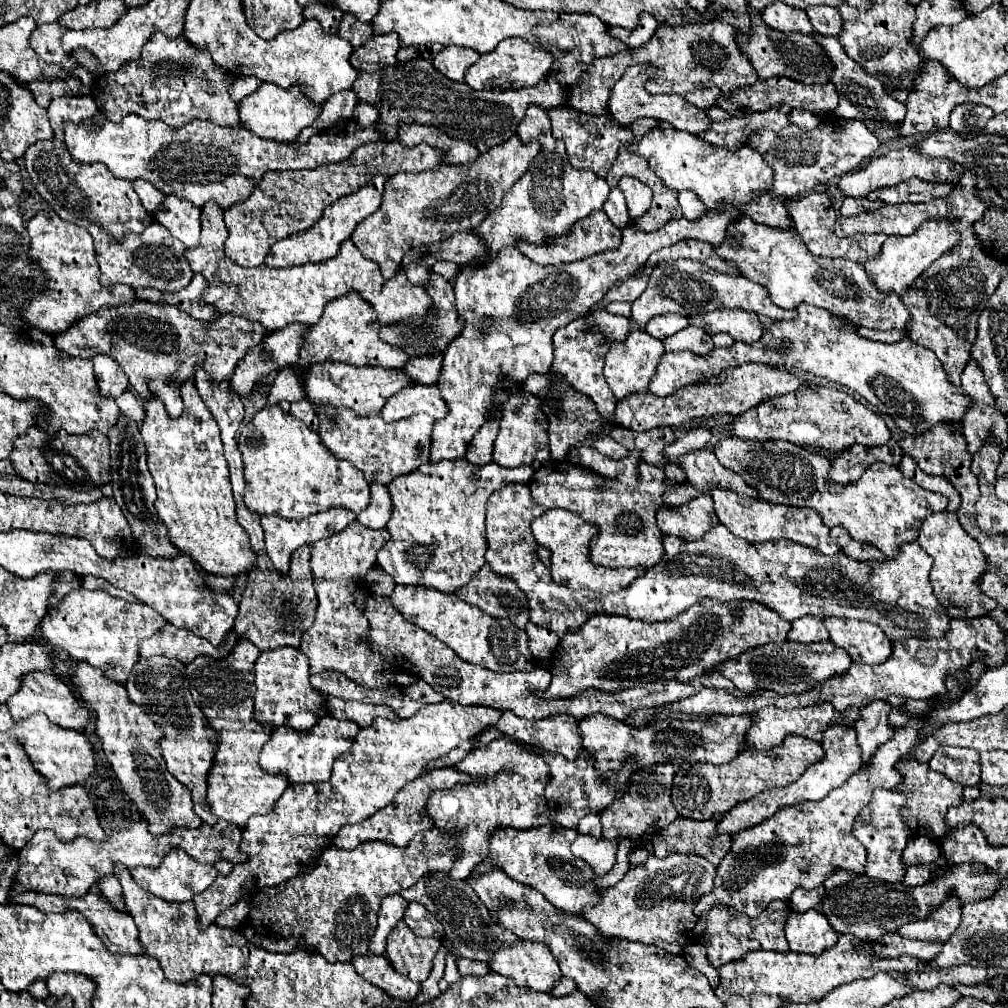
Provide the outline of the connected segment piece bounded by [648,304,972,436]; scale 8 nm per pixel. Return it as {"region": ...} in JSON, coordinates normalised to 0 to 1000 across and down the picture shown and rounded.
{"region":[[[804,302],[792,304],[792,315],[788,319],[768,319],[762,323],[752,339],[728,339],[724,345],[708,345],[704,353],[685,349],[657,351],[643,385],[651,393],[665,393],[677,383],[708,375],[724,363],[736,363],[742,359],[756,359],[772,363],[774,367],[800,369],[839,383],[841,387],[853,391],[873,411],[885,413],[889,423],[905,433],[913,433],[935,419],[940,419],[946,427],[952,427],[956,411],[964,403],[964,397],[956,391],[956,387],[942,381],[938,367],[931,355],[927,355],[925,347],[911,343],[903,335],[889,341],[875,341],[855,335],[849,331],[847,321],[835,319],[835,315],[823,315],[819,308],[812,308]]]}

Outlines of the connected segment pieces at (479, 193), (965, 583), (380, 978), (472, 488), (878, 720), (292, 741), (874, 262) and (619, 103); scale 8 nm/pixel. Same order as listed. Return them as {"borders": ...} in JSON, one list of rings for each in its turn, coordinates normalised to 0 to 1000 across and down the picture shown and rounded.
{"borders":[[[[512,135],[486,147],[482,153],[476,153],[466,165],[433,165],[417,173],[391,173],[383,183],[377,206],[353,224],[349,240],[363,256],[377,262],[381,276],[389,276],[395,272],[399,256],[405,248],[442,238],[456,228],[474,226],[480,216],[496,204],[498,192],[506,188],[518,173],[522,173],[534,151],[534,141],[518,143]]],[[[946,508],[923,510],[915,520],[911,540],[927,554],[927,562],[923,565],[923,579],[931,597],[938,603],[942,613],[968,613],[978,611],[982,605],[988,603],[988,595],[980,593],[970,577],[974,569],[980,565],[980,558],[972,540],[952,522],[950,512]]],[[[377,946],[355,948],[355,950],[349,950],[349,958],[353,960],[353,964],[359,970],[363,970],[371,978],[383,982],[391,990],[405,994],[417,986],[417,976],[407,974],[405,970],[399,970],[399,966],[391,964],[391,960],[387,958],[383,948],[377,948]]],[[[442,456],[435,460],[419,460],[411,470],[403,470],[399,474],[393,474],[385,486],[391,494],[391,510],[383,522],[387,528],[387,536],[383,542],[375,548],[375,562],[391,573],[393,579],[401,581],[421,581],[431,583],[435,587],[448,589],[482,560],[480,548],[482,548],[482,522],[480,522],[480,510],[482,510],[482,498],[490,486],[496,486],[504,478],[516,478],[524,480],[528,476],[526,462],[514,462],[514,464],[498,464],[480,460],[470,462],[464,456]]],[[[867,694],[855,702],[855,714],[847,718],[851,740],[855,744],[855,760],[861,760],[867,744],[887,730],[887,724],[883,724],[879,716],[879,708],[883,704],[883,698],[875,694]]],[[[325,708],[317,712],[317,716],[308,724],[292,726],[292,724],[284,724],[284,720],[278,720],[276,724],[270,724],[268,734],[260,742],[258,762],[266,768],[284,770],[288,778],[321,776],[323,772],[327,772],[331,752],[335,752],[335,748],[347,742],[349,734],[343,733],[350,733],[355,724],[356,720],[351,716],[333,714]]],[[[919,218],[907,232],[903,234],[881,234],[879,240],[875,242],[875,254],[865,256],[863,260],[857,262],[859,270],[863,276],[867,276],[867,282],[871,288],[877,292],[889,290],[895,292],[899,284],[903,284],[927,258],[931,258],[937,250],[944,248],[946,244],[952,242],[952,230],[948,228],[948,220],[944,218]]],[[[637,63],[625,65],[621,69],[621,73],[607,87],[603,109],[605,109],[607,117],[613,123],[621,125],[625,121],[629,121],[631,117],[645,115],[645,117],[651,117],[651,119],[667,123],[671,129],[679,129],[679,131],[685,131],[685,133],[692,133],[692,131],[700,129],[700,125],[704,125],[704,119],[700,117],[700,109],[685,105],[677,95],[647,95],[647,93],[643,93],[639,83],[645,77],[645,73],[649,73],[649,65],[637,65]]]]}

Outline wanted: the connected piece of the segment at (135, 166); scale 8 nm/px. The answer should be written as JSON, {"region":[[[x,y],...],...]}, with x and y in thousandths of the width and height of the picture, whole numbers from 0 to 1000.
{"region":[[[135,113],[125,115],[119,123],[103,121],[101,129],[93,131],[79,123],[65,123],[65,145],[77,161],[103,161],[115,177],[143,177],[163,192],[175,192],[177,196],[190,200],[194,206],[212,198],[220,204],[220,208],[242,200],[266,169],[302,169],[337,161],[343,159],[355,145],[377,139],[379,131],[373,123],[359,127],[351,117],[333,121],[298,145],[264,141],[262,137],[252,137],[252,133],[248,133],[248,129],[240,129],[240,125],[226,127],[200,119],[192,119],[177,129],[165,125],[161,119],[145,121],[135,117]]]}

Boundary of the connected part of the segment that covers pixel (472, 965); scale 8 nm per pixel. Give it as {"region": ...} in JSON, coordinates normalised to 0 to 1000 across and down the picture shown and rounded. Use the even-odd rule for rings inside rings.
{"region":[[[458,950],[458,954],[454,954],[454,962],[458,968],[480,968],[486,964],[486,960],[480,954],[472,954],[472,952],[462,952]]]}

